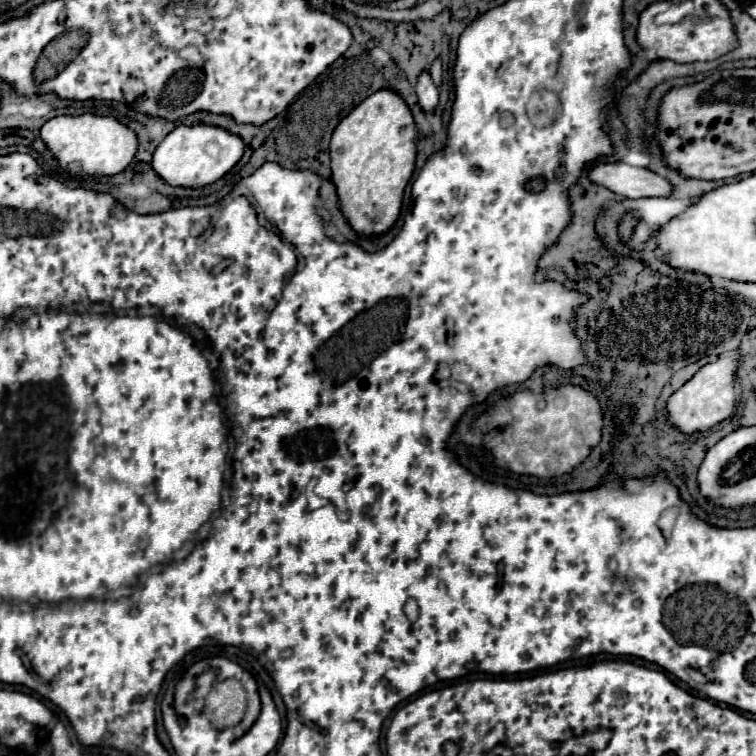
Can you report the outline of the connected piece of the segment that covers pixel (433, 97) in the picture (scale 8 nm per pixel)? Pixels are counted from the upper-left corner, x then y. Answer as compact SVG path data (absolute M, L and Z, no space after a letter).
M422 71L422 75L418 77L416 95L418 95L418 103L422 105L424 111L434 111L434 107L438 105L438 89L428 71Z

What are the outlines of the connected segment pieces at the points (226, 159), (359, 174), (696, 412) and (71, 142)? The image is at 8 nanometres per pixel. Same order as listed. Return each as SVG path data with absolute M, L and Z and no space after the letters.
M178 125L156 147L152 167L154 171L174 187L204 187L222 179L242 157L244 141L216 125Z
M380 89L352 109L332 133L330 167L340 207L350 225L366 235L386 233L398 219L404 189L416 161L416 123L406 101L392 89Z
M720 355L714 363L704 365L688 383L684 383L668 399L668 419L684 433L706 431L716 423L728 419L736 407L736 371L740 363L740 355Z
M62 115L54 117L44 123L40 129L42 141L46 147L54 153L62 169L72 171L74 175L116 175L124 171L130 161L134 159L134 153L138 149L138 139L136 133L122 125L116 117L112 115Z

